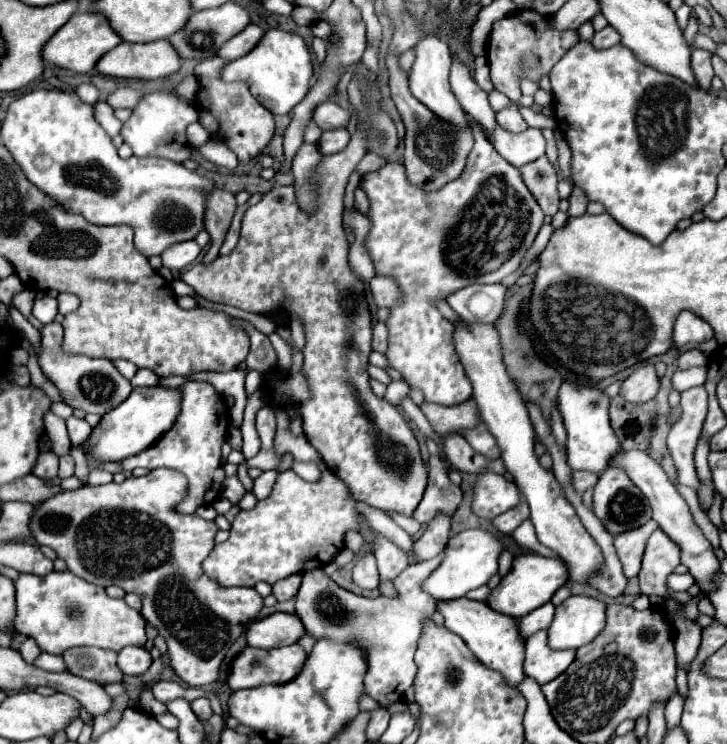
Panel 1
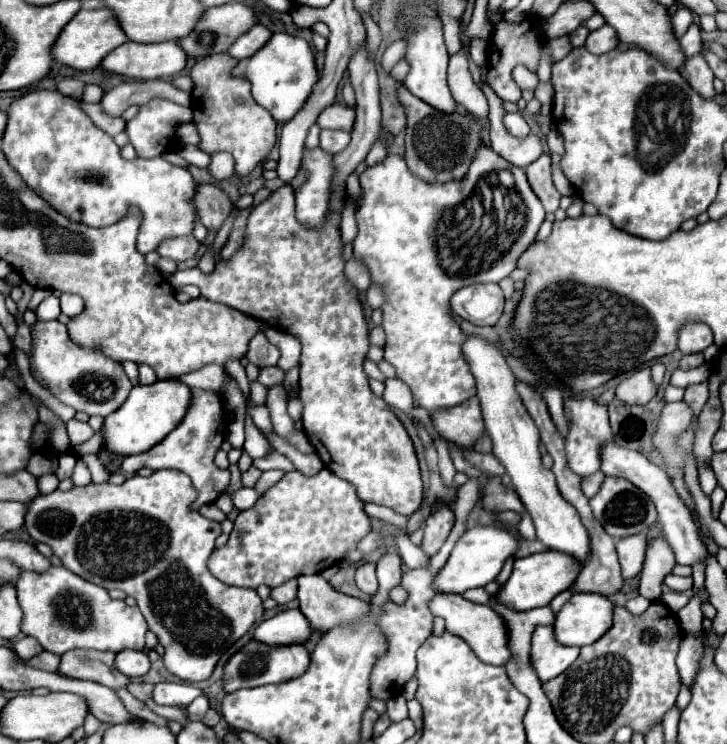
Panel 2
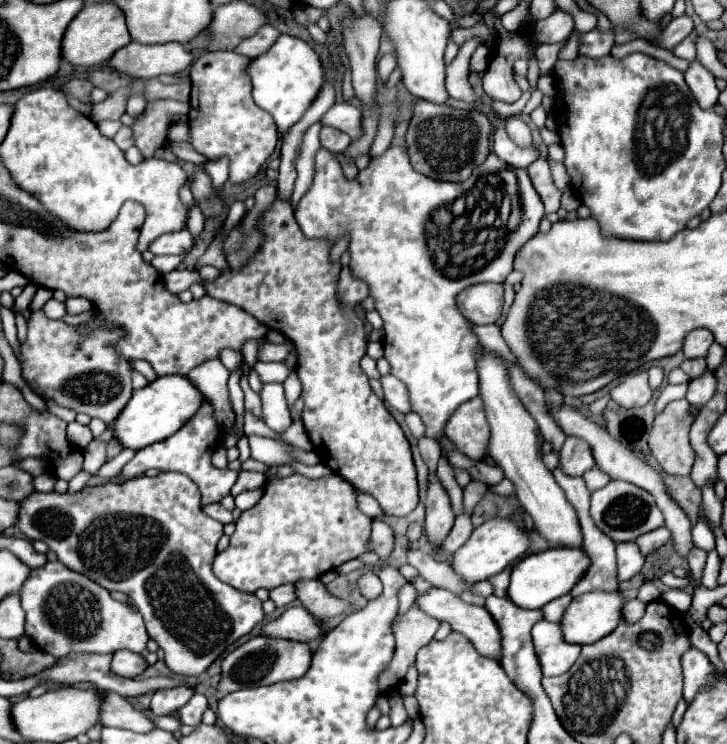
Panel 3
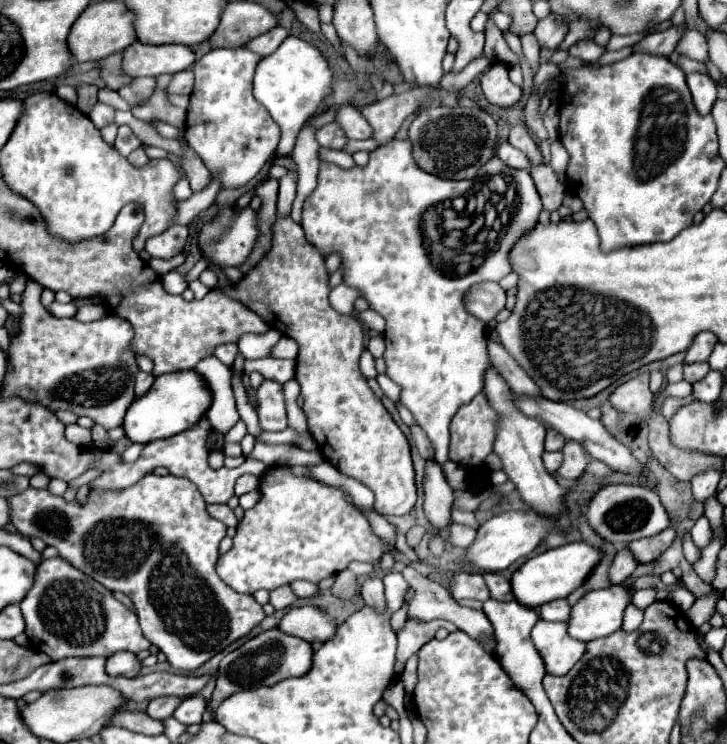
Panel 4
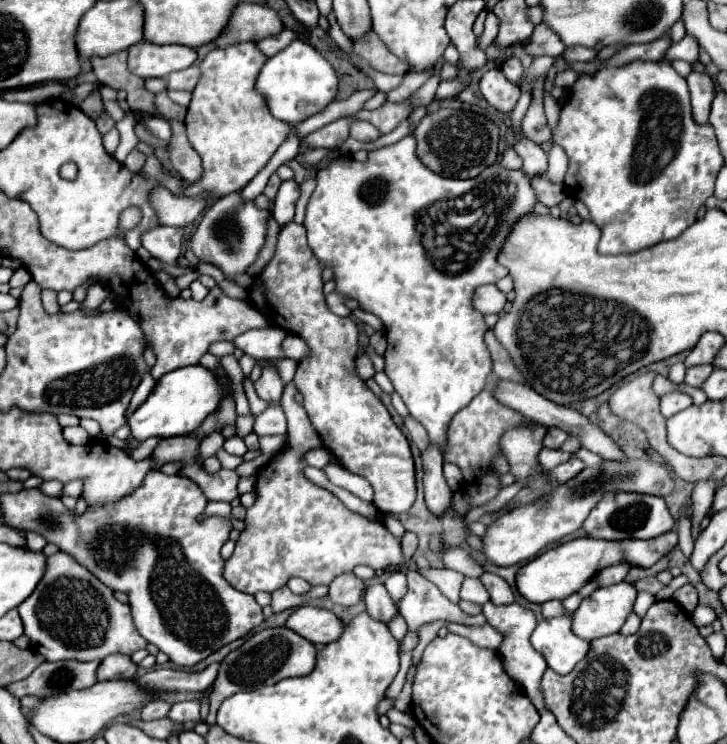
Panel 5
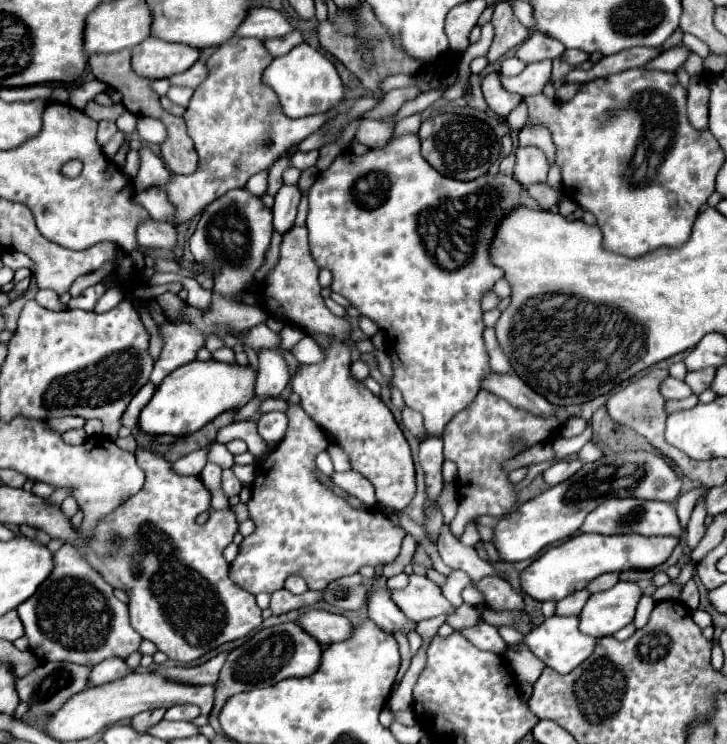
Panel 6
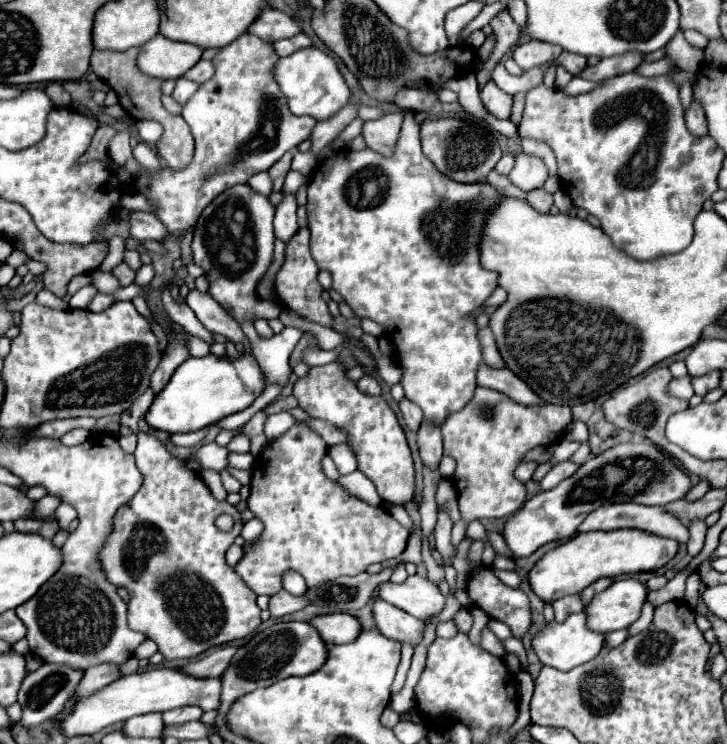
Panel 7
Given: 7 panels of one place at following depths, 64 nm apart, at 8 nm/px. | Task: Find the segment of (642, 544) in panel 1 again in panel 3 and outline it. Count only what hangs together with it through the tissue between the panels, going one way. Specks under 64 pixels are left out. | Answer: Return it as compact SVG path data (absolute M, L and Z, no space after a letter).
M634 542L616 544L616 554L618 554L618 580L620 582L630 580L632 576L642 572L644 556Z

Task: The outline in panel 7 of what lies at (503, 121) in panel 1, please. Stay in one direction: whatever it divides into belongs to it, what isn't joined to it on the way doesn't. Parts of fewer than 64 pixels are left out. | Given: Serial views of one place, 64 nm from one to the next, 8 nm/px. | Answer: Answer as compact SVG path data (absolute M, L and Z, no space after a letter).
M520 154L520 156L516 156L516 166L508 174L508 178L520 190L530 192L530 190L544 186L546 178L548 178L548 170L540 158L530 156L530 154Z

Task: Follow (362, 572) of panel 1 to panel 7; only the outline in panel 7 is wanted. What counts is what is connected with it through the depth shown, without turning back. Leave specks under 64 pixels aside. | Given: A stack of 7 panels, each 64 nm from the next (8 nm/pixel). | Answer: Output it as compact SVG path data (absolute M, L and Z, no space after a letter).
M378 600L374 604L374 620L378 624L378 630L396 642L410 644L416 648L424 638L424 622L416 620L414 616L408 616L404 610L394 608L392 604Z

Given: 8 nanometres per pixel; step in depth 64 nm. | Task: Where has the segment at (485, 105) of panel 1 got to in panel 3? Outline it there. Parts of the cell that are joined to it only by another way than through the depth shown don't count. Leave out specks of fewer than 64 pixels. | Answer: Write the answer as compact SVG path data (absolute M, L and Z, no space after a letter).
M470 38L464 44L460 44L460 50L454 58L454 62L446 68L446 90L452 98L470 102L470 104L478 104L480 100L474 96L474 90L468 82L468 64L470 64L470 56L476 52L476 48L484 44L482 38Z

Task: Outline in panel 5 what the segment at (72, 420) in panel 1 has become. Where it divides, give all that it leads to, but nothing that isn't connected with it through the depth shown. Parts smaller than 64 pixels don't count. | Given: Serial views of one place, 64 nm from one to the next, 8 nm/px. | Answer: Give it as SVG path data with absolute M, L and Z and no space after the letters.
M74 426L74 428L64 428L64 438L70 444L86 444L90 440L88 432L82 426Z

